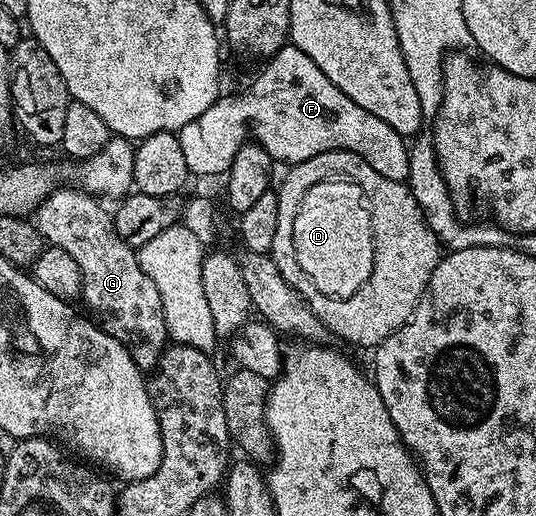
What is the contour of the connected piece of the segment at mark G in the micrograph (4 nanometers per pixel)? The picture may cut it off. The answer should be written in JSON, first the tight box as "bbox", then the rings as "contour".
{"bbox":[34,187,170,371],"contour":[[[58,187],[36,208],[34,224],[48,245],[62,247],[62,251],[66,251],[74,258],[74,263],[78,263],[78,271],[82,271],[82,301],[88,304],[87,312],[96,324],[106,335],[126,347],[130,359],[134,359],[141,371],[151,371],[155,369],[170,341],[162,311],[162,295],[158,295],[158,287],[154,287],[154,279],[150,279],[150,275],[142,271],[137,250],[126,244],[116,233],[113,214],[109,210],[107,213],[99,203],[101,204],[93,194],[82,189]]]}

